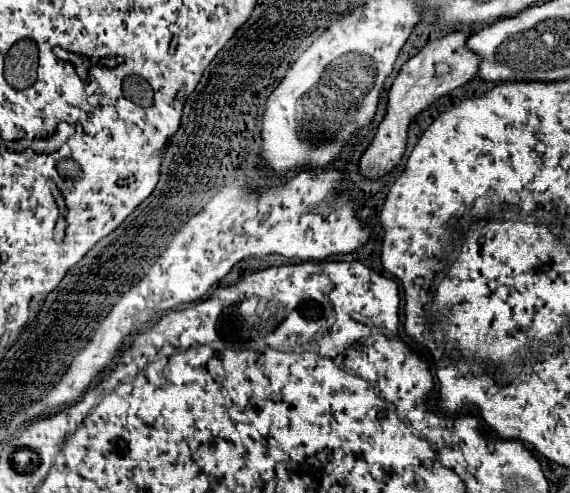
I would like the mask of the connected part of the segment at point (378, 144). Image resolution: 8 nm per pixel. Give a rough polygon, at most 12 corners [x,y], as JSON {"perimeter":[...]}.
{"perimeter":[[473,31],[429,41],[395,77],[359,169],[377,179],[401,159],[407,127],[477,75]]}

